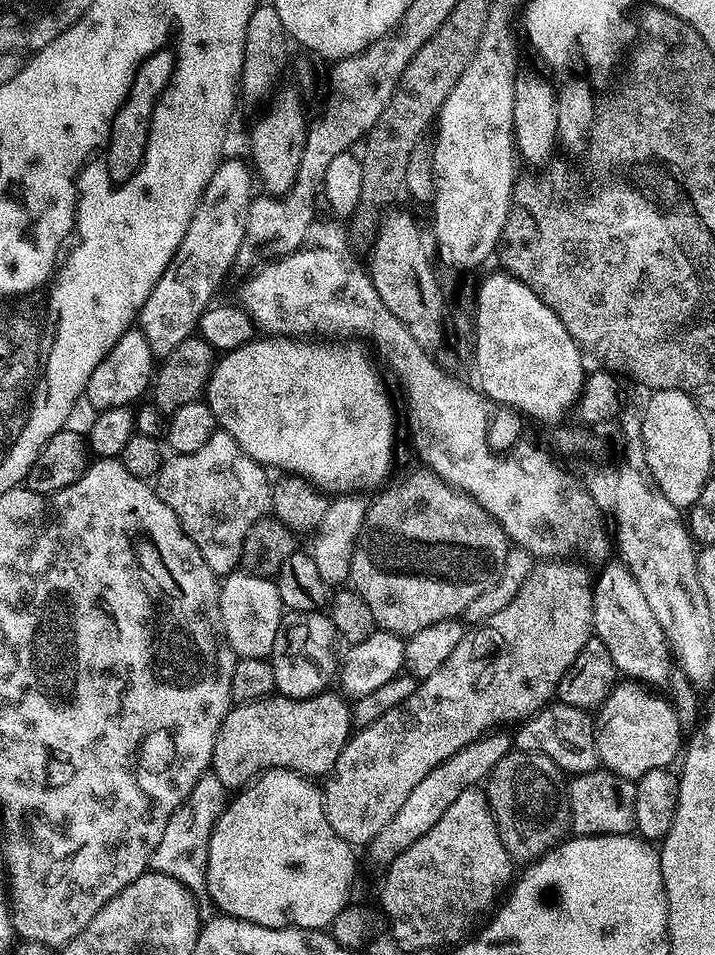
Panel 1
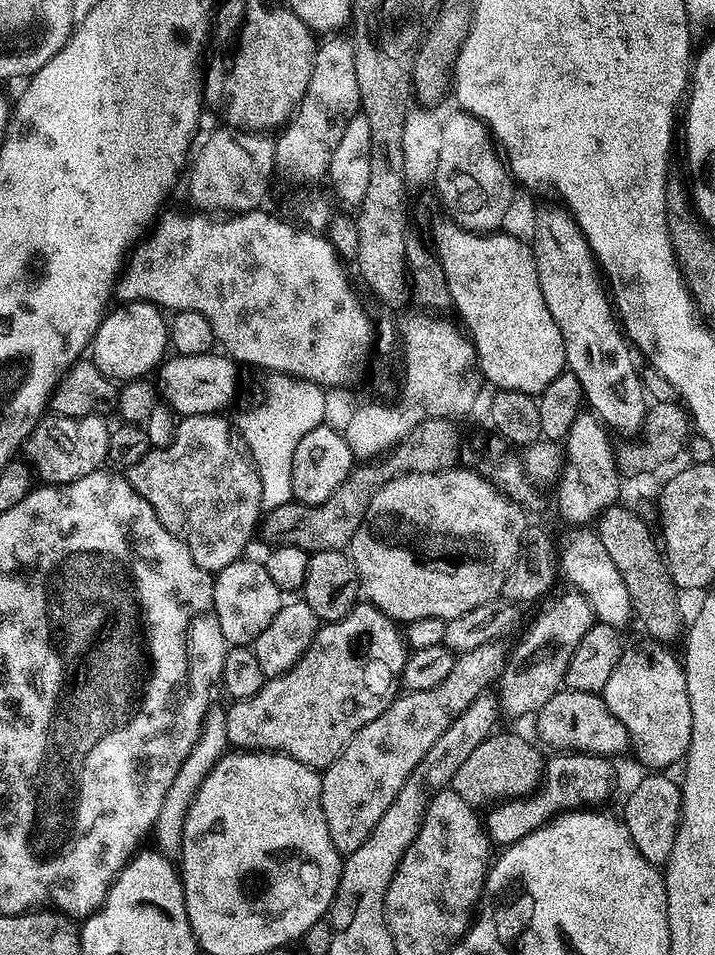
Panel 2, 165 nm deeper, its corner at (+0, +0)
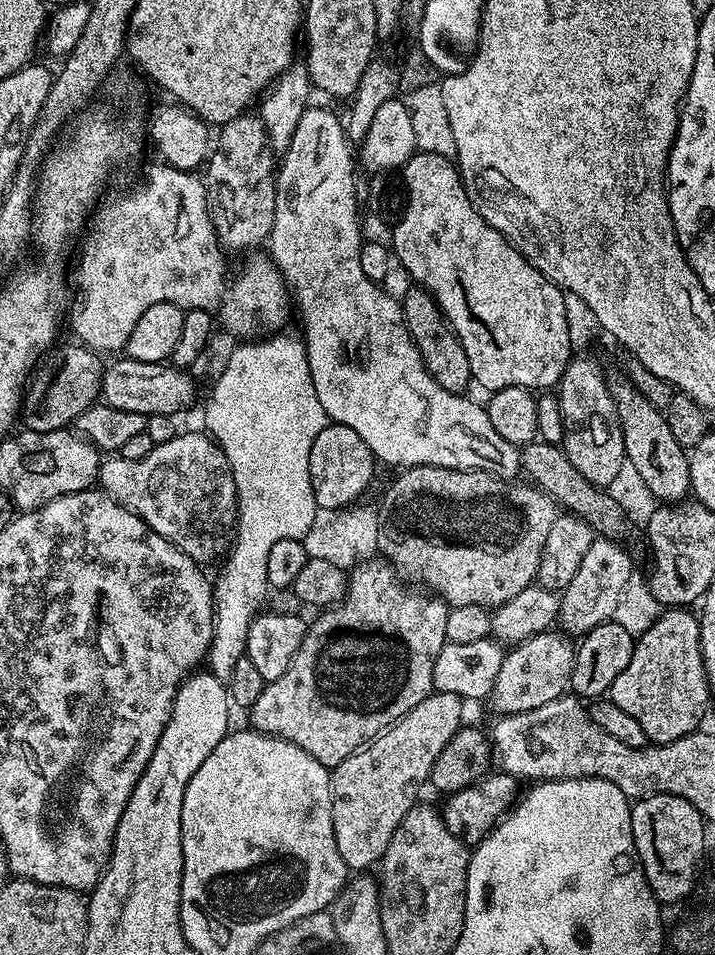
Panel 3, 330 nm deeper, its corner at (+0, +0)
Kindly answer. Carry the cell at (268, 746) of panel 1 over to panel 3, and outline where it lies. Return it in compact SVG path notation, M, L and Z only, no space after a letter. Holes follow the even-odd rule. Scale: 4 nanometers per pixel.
M380 558L364 560L351 569L348 577L348 590L344 594L344 599L339 604L321 611L317 615L320 617L313 624L311 621L307 625L302 638L302 646L298 646L298 654L294 654L286 674L282 674L282 678L277 680L267 681L262 694L258 694L258 702L254 702L250 709L250 715L252 715L251 727L257 732L263 732L265 736L277 736L279 740L290 741L294 746L306 750L306 754L313 756L322 767L331 770L337 768L341 762L353 756L355 752L360 751L369 740L375 740L385 728L389 728L414 706L418 706L418 702L422 702L427 696L431 696L434 691L432 686L434 658L438 658L438 654L444 649L446 643L444 634L446 632L446 618L450 608L439 598L433 598L428 594L419 596L416 592L407 592L403 586L405 587L398 579L392 565Z

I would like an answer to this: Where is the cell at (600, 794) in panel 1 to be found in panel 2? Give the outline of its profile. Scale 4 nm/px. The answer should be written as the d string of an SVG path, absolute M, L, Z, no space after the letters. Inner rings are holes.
M561 752L553 757L553 760L551 757L545 763L543 784L531 796L523 800L509 800L487 809L486 827L493 845L513 844L561 814L596 810L611 798L616 772L609 757L590 756L586 752Z

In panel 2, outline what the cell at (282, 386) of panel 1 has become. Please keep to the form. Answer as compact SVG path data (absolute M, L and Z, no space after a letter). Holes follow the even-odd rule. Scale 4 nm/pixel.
M215 351L193 356L176 354L172 356L173 360L168 358L161 363L158 369L158 392L173 412L181 417L202 414L214 416L223 413L223 408L231 406L236 396L236 387L240 384L240 376L236 373L238 365L227 354L216 355Z

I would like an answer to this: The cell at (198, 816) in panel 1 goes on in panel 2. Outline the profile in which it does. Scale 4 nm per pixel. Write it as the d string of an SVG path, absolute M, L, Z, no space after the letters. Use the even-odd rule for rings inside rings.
M213 706L208 709L208 714L204 719L203 730L194 750L182 762L182 770L178 770L177 777L166 790L166 798L162 802L162 810L158 813L158 822L154 829L155 847L163 852L165 856L172 858L179 853L182 846L182 836L186 826L186 816L192 809L192 803L196 800L200 787L219 761L229 751L230 745L226 734L226 711L223 707Z

